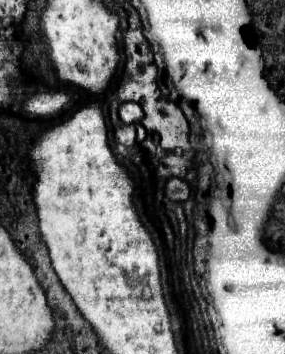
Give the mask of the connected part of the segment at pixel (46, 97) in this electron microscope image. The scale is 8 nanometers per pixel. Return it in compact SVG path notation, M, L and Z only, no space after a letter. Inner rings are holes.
M42 92L32 98L28 98L22 106L22 110L34 114L34 116L52 116L58 110L62 110L70 102L70 96L64 92Z

